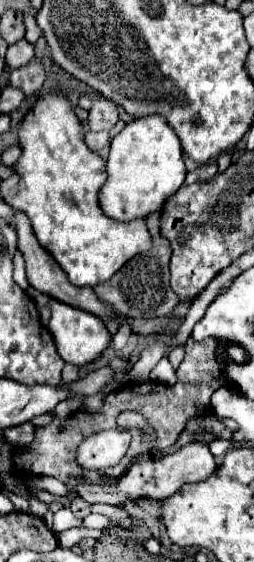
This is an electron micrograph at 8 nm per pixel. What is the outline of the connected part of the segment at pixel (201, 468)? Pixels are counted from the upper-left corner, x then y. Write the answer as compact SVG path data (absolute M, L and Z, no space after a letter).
M195 441L187 443L173 455L165 455L161 459L139 459L131 463L127 473L113 485L97 485L97 483L79 483L75 487L75 493L81 495L87 503L109 503L109 505L123 505L125 499L137 499L137 497L151 497L151 499L165 499L171 493L175 493L185 483L199 483L211 477L217 469L215 455L209 449L207 441Z

